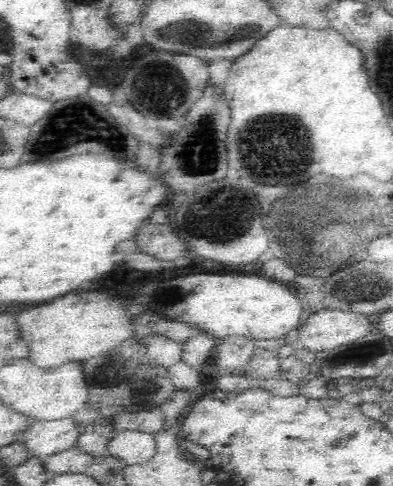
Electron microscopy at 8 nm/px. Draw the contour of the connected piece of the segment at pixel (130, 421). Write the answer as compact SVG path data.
M161 407L136 412L123 412L115 416L115 430L120 432L134 429L156 435L165 428L166 421L166 415Z

